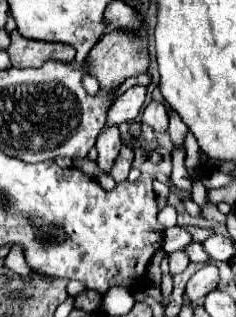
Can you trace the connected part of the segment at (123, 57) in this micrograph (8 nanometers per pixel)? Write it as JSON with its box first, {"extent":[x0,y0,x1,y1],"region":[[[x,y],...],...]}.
{"extent":[84,28,148,92],"region":[[[144,28],[138,36],[130,36],[130,34],[122,34],[122,32],[104,32],[100,36],[98,44],[86,56],[84,64],[88,66],[86,70],[90,72],[90,76],[94,76],[98,80],[100,90],[104,90],[104,92],[118,86],[120,82],[124,82],[130,76],[144,74],[148,70],[148,50],[146,50],[146,32],[144,32]]]}

